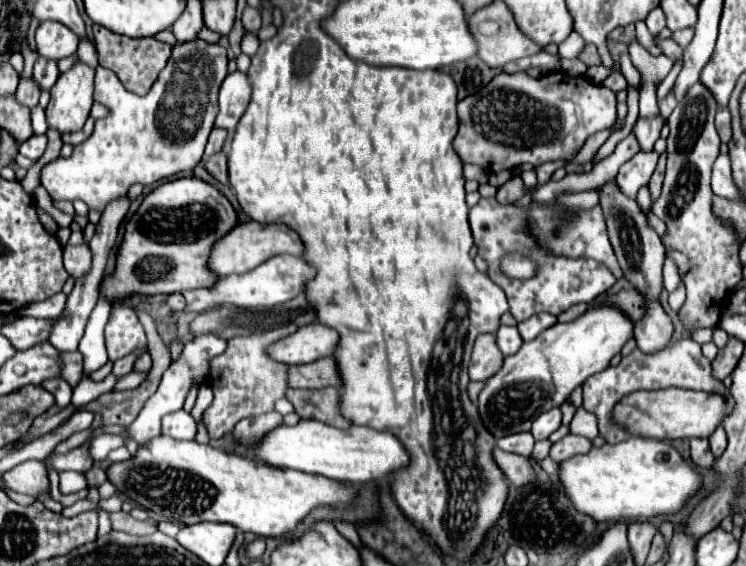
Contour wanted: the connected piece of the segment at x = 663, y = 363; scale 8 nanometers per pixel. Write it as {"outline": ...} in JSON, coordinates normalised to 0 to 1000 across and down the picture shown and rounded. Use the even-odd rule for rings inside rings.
{"outline":[[[914,599],[909,606],[898,606],[882,624],[866,627],[858,617],[847,620],[842,631],[834,631],[828,648],[815,648],[807,659],[794,663],[786,670],[783,684],[783,712],[786,726],[796,730],[802,737],[804,769],[815,783],[831,783],[834,776],[842,776],[842,765],[820,744],[820,719],[842,694],[855,687],[893,687],[893,684],[912,684],[912,687],[930,687],[930,691],[946,691],[946,694],[962,694],[968,701],[976,698],[968,673],[962,673],[954,663],[954,641],[941,627],[938,610],[933,602]]]}

